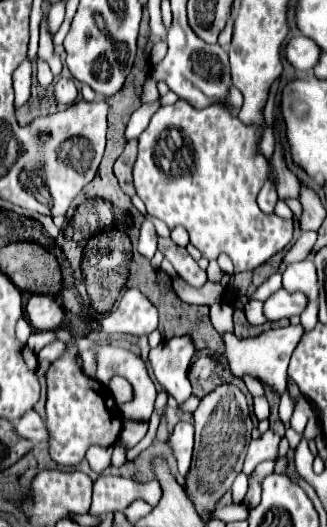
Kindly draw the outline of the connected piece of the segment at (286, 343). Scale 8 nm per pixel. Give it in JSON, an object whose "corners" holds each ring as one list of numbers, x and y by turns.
{"corners":[[302,324,286,326,286,328,272,328,256,338,244,338,244,340,238,340,234,334,224,334,224,342,226,342,224,356,226,356,234,376,242,378,244,374,250,374,258,380,264,380,270,388,274,388,278,394,282,394,286,388,286,382,288,382,288,374,286,374,288,362,290,362,294,348,298,346,302,334,304,334]]}

